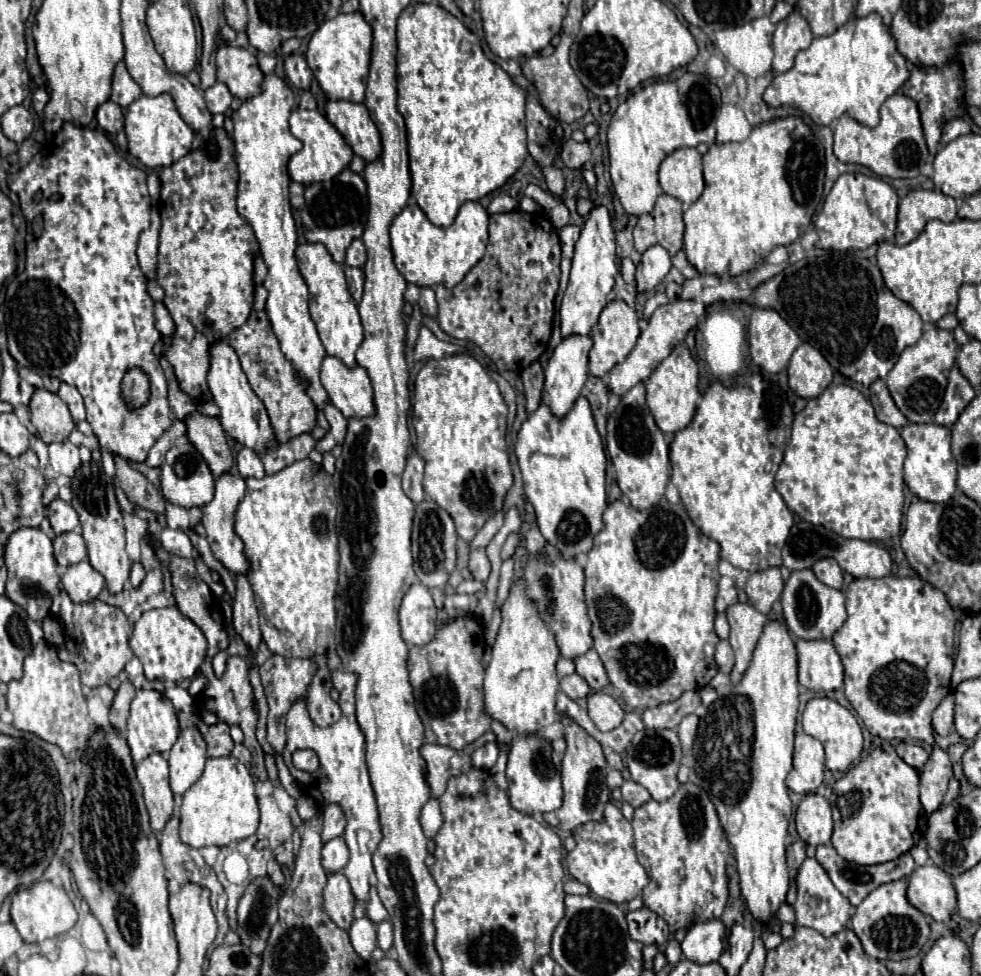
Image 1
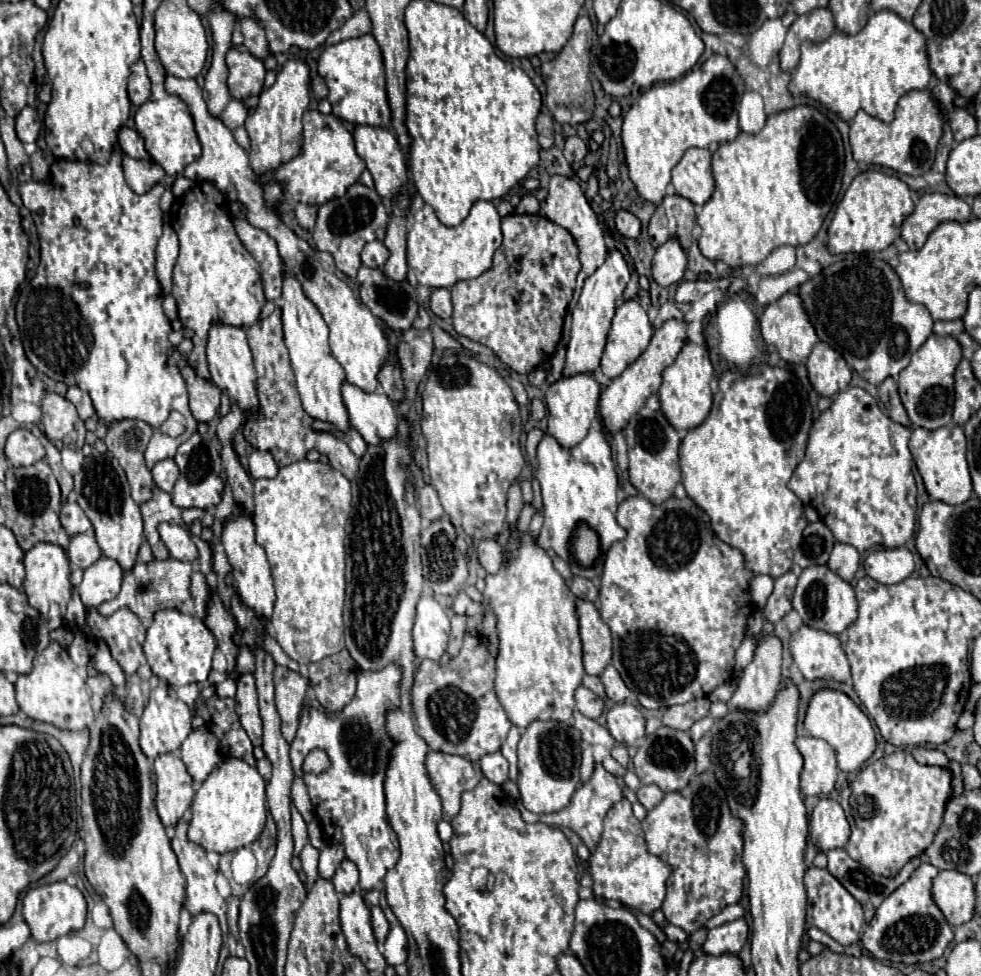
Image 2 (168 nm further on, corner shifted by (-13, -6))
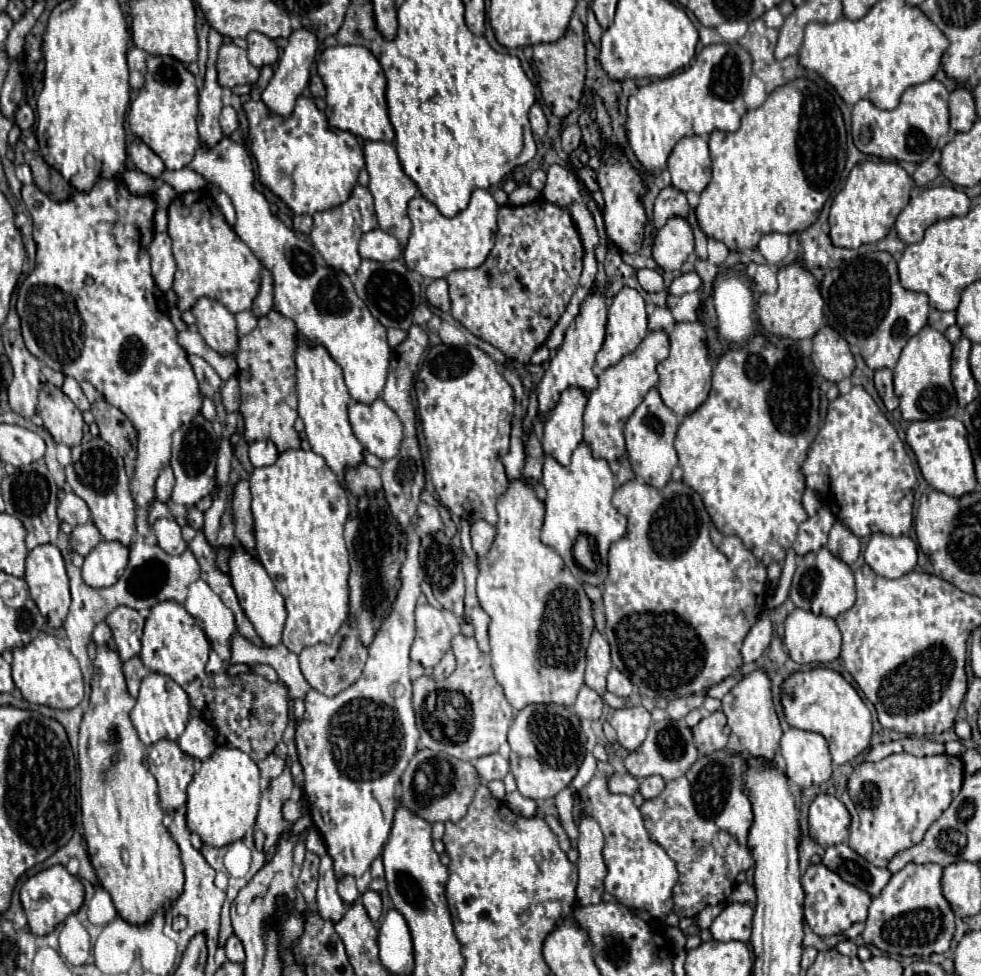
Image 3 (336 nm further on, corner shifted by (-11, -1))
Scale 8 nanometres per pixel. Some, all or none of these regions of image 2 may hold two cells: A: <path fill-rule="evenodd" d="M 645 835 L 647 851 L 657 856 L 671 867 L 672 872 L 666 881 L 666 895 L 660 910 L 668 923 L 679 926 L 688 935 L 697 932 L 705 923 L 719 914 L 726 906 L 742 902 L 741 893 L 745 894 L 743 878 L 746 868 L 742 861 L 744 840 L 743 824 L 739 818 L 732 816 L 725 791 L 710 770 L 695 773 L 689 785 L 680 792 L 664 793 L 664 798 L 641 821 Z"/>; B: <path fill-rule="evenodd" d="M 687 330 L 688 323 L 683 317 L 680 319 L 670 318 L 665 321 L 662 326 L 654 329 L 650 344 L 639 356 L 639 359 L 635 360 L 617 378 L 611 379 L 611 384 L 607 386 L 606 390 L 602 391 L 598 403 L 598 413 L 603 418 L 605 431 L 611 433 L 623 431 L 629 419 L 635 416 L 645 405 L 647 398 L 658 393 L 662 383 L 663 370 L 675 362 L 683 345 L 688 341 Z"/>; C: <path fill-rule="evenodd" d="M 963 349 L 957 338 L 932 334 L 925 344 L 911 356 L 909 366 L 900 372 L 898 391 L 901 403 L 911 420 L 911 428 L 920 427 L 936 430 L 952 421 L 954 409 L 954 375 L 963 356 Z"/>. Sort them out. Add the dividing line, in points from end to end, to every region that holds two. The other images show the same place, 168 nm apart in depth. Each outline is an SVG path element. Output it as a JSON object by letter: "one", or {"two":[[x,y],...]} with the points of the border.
{"A":"one","B":"one","C":"one"}

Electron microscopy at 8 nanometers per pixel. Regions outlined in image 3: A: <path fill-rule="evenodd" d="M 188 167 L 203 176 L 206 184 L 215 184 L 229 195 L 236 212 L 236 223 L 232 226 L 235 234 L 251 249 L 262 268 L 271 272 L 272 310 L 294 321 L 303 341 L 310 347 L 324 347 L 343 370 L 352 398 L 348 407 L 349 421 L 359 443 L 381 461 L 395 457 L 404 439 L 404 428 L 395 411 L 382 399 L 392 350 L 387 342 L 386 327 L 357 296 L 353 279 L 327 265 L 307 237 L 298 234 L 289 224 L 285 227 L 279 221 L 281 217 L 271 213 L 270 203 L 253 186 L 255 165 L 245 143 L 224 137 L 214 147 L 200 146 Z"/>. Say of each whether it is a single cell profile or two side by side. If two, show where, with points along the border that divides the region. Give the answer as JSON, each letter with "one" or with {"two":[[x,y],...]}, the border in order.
{"A":{"two":[[381,398],[377,397],[369,404],[356,400],[352,401]]}}

